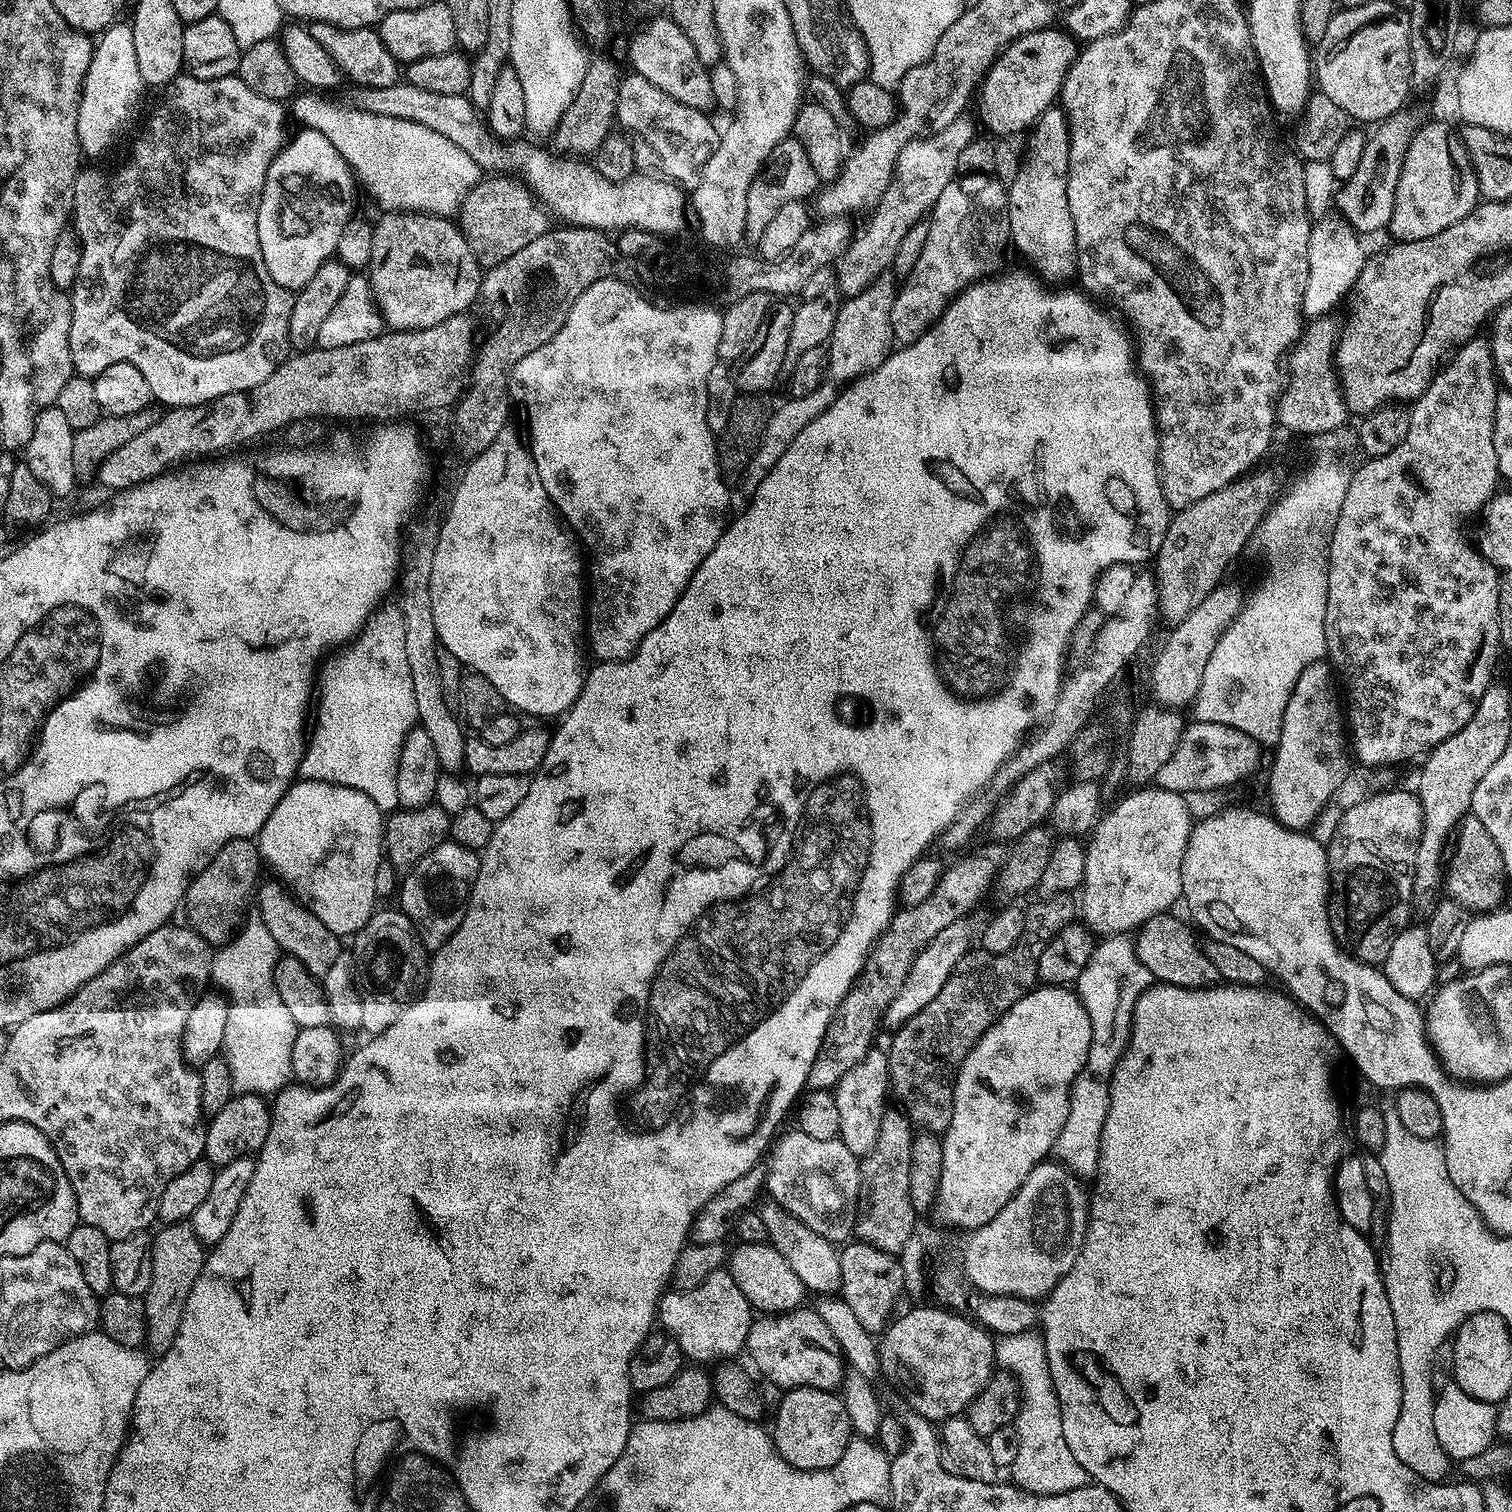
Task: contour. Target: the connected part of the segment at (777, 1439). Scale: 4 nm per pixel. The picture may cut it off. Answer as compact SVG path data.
M794 1388L785 1391L782 1402L774 1410L776 1425L770 1428L776 1453L790 1466L802 1470L822 1470L834 1466L854 1438L850 1418L843 1399L836 1392L817 1388Z

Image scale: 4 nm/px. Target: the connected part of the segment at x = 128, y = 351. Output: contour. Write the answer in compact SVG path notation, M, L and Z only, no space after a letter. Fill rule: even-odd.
M181 74L167 84L162 95L160 105L152 112L152 124L146 125L144 133L133 142L128 161L112 177L103 176L100 172L81 171L77 175L76 185L72 187L70 224L76 239L80 241L80 261L78 278L70 290L70 358L75 375L89 378L102 374L102 370L106 370L106 366L114 366L114 362L130 362L130 366L137 368L142 378L146 378L153 401L168 408L189 408L222 398L222 394L248 392L251 388L257 388L290 355L288 335L294 296L289 289L279 287L278 282L270 278L270 270L266 270L258 242L258 206L262 202L266 170L286 142L286 108L279 100L254 94L254 90L250 90L239 75L199 80Z

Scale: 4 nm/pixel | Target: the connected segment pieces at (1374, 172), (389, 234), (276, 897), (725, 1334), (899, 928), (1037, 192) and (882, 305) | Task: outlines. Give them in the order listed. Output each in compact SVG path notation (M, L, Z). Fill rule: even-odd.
M1400 118L1383 121L1376 130L1377 132L1373 136L1369 135L1365 139L1362 158L1358 162L1358 170L1354 170L1352 177L1339 185L1334 201L1338 212L1340 208L1341 213L1339 212L1339 215L1342 217L1344 223L1356 234L1380 231L1383 233L1387 229L1390 218L1394 214L1394 198L1398 190L1398 178L1402 174L1404 159L1408 154L1406 134L1404 138L1404 124L1400 121Z
M384 212L381 217L380 221L375 221L372 230L374 254L366 275L385 325L398 332L413 332L438 326L446 322L446 318L467 313L479 294L482 267L461 229L452 225L451 219L430 216L427 212Z
M271 883L264 889L261 887L254 898L254 904L260 907L260 921L266 926L266 930L270 930L270 938L274 938L281 953L298 958L298 962L302 962L304 969L314 978L324 977L326 970L330 970L330 966L334 966L334 962L342 954L341 937L326 930L326 926L322 926L322 922L314 918L312 911L301 904L283 884Z
M727 1270L710 1274L710 1278L706 1278L702 1286L694 1286L694 1290L665 1292L658 1309L659 1327L678 1342L684 1357L700 1366L709 1366L715 1360L731 1361L728 1359L739 1352L741 1355L745 1351L753 1319L752 1304L746 1294L738 1290L738 1282L734 1282L732 1273Z
M972 856L969 860L960 860L957 864L948 864L940 876L940 882L934 894L926 898L926 902L918 902L918 906L901 907L892 917L888 929L880 936L868 953L868 961L856 979L846 998L838 1006L832 1024L822 1038L822 1046L814 1058L814 1066L810 1066L807 1087L812 1092L827 1092L835 1089L842 1078L846 1078L848 1070L854 1070L858 1062L873 1051L876 1031L881 1031L884 1015L890 1002L898 998L902 990L902 982L910 974L914 966L914 958L941 930L946 930L950 922L969 915L972 907L993 887L998 875L998 860L992 856Z
M1063 107L1047 108L1036 119L1026 136L1024 159L1020 162L1018 178L1007 185L1008 189L1008 217L1010 230L1008 231L1014 248L1017 248L1041 277L1050 282L1062 282L1066 276L1077 271L1076 235L1074 234L1074 218L1070 214L1070 198L1068 197L1068 171L1070 170L1070 130L1068 129L1068 115Z
M883 274L874 278L864 290L847 297L838 310L838 319L830 334L827 375L836 382L851 382L872 372L893 351L894 341L890 326L890 306L896 297L898 280L895 275ZM833 376L833 377L832 377ZM844 380L844 381L840 381Z

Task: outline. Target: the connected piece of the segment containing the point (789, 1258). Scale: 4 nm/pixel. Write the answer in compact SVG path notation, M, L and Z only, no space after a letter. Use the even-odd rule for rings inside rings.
M772 1202L766 1204L759 1209L759 1213L772 1248L778 1250L809 1293L816 1292L818 1296L837 1295L841 1286L841 1262L837 1247L808 1229L796 1216Z

